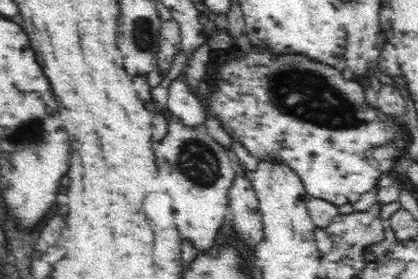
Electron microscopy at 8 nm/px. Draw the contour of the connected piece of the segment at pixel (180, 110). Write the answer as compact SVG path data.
M182 77L173 80L169 86L167 109L171 111L171 116L180 120L181 124L191 128L203 125L207 118L203 115L199 100Z

